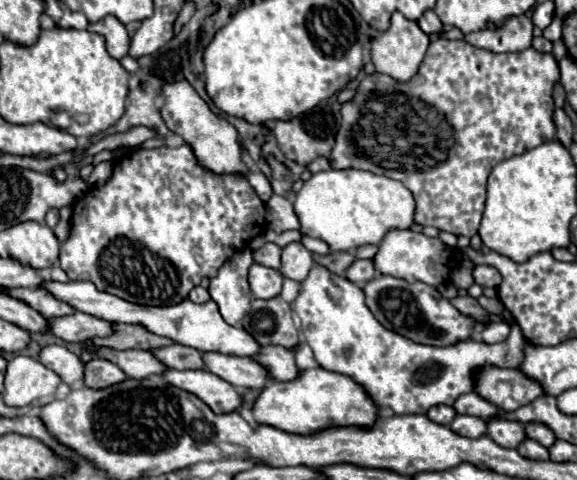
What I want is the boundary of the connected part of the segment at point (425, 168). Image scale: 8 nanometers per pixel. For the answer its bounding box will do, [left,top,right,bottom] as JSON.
[328,37,558,237]

